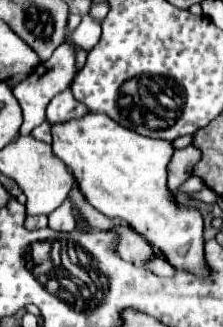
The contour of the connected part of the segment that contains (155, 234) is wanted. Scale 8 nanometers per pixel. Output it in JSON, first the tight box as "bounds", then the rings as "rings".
{"bounds":[52,112,206,274],"rings":[[[98,112],[52,124],[52,138],[52,154],[72,170],[80,192],[100,214],[126,220],[160,248],[174,268],[206,274],[202,214],[174,202],[166,186],[166,166],[174,154],[172,142],[140,136]]]}

